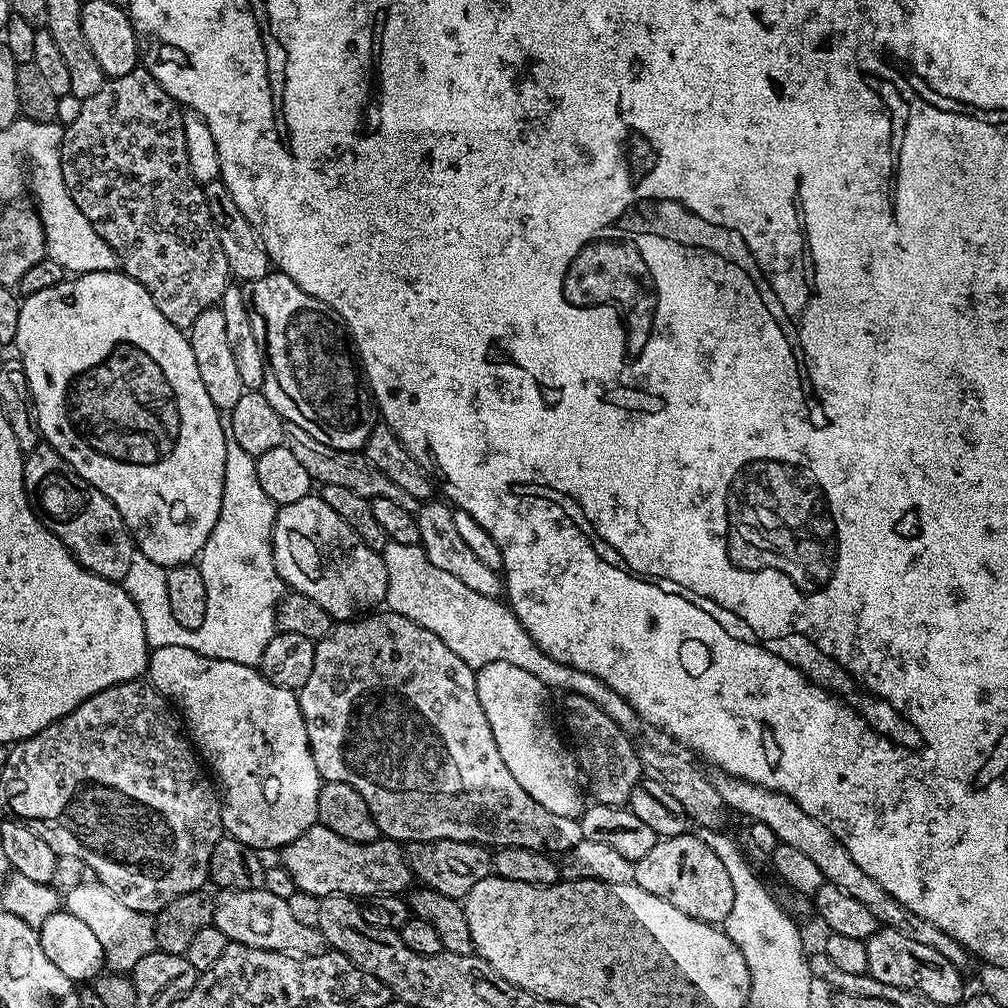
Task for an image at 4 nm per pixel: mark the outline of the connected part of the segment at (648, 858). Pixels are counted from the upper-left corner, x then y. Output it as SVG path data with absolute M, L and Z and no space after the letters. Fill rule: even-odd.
M699 835L666 836L657 839L652 849L643 858L635 860L634 882L646 894L654 894L678 906L682 914L707 924L723 925L730 906L734 906L734 886L730 874L722 866L718 854L700 840Z

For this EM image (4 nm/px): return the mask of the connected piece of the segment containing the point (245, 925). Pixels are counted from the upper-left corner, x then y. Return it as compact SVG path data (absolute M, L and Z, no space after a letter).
M255 888L254 890L234 890L233 892L224 890L219 893L220 897L215 897L212 909L212 924L222 934L226 934L229 942L234 944L245 944L254 946L262 950L274 950L287 956L317 956L325 951L324 936L319 928L302 926L294 919L294 913L290 910L288 901L277 898L275 894L270 894L265 888Z

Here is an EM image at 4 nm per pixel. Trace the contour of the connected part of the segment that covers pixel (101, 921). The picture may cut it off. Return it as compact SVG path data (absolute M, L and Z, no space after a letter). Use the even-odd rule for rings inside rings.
M97 882L90 886L67 889L62 904L67 912L74 914L74 918L86 922L86 927L98 938L104 951L105 965L113 973L131 973L135 964L156 948L156 926L153 917L146 912L130 910L130 906L118 902L118 898L110 894L105 884Z

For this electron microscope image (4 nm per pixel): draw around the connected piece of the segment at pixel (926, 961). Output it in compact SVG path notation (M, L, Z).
M887 926L877 927L873 936L864 941L864 945L868 957L868 975L878 982L886 982L886 986L913 989L942 1006L959 1005L965 999L961 969L954 967L948 958L942 958L942 954L938 954L938 950L933 950L931 946L914 942L914 938L906 938L906 934L898 934L898 930Z

